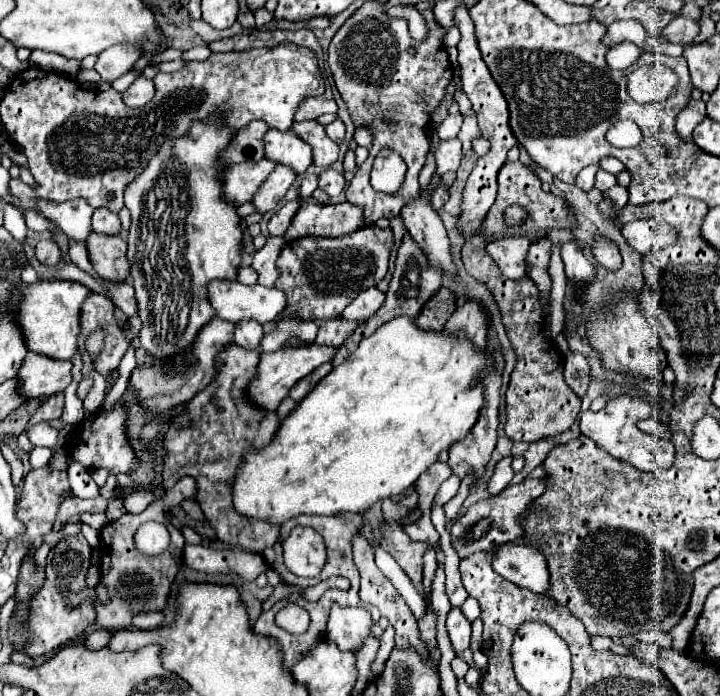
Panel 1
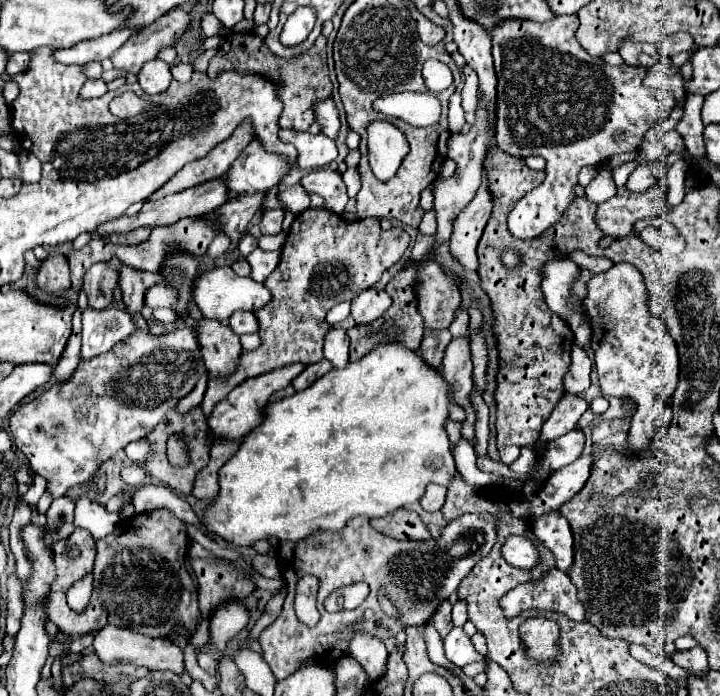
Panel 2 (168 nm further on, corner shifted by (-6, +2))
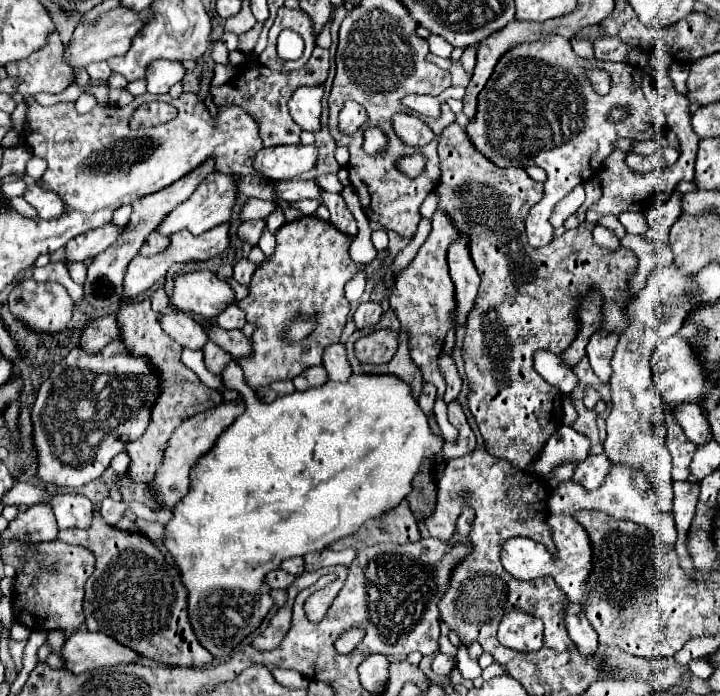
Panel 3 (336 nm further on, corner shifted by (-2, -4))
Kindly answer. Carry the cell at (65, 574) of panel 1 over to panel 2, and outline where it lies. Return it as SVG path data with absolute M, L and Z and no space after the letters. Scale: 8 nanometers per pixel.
M76 528L66 540L54 544L54 562L56 562L56 578L52 590L68 592L70 586L82 580L88 572L92 572L96 556L94 538L90 532Z

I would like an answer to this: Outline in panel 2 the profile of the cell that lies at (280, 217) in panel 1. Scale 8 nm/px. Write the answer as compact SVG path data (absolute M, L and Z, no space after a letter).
M266 210L264 216L262 216L262 220L260 220L260 232L264 236L280 234L282 218L284 218L284 210Z

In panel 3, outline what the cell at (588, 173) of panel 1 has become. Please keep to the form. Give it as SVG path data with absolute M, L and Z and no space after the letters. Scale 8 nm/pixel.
M578 184L562 202L558 202L558 206L556 206L556 210L554 210L552 218L550 218L552 226L560 228L564 224L564 220L582 206L582 202L584 202L584 186Z

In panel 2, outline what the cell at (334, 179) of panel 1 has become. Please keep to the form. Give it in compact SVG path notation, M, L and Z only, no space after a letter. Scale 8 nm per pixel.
M320 168L320 170L312 170L306 176L302 176L300 184L304 186L304 190L308 194L318 194L320 198L324 198L324 208L342 214L346 204L348 204L348 196L346 196L346 186L342 182L342 174L332 170L332 168Z

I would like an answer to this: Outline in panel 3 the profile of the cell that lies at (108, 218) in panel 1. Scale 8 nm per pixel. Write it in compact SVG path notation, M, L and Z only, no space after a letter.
M152 232L148 238L146 238L146 242L144 242L144 246L140 248L140 252L138 254L144 254L144 256L154 256L154 254L158 254L160 250L164 250L166 246L168 246L168 238L164 238L162 234L156 234L156 232Z

